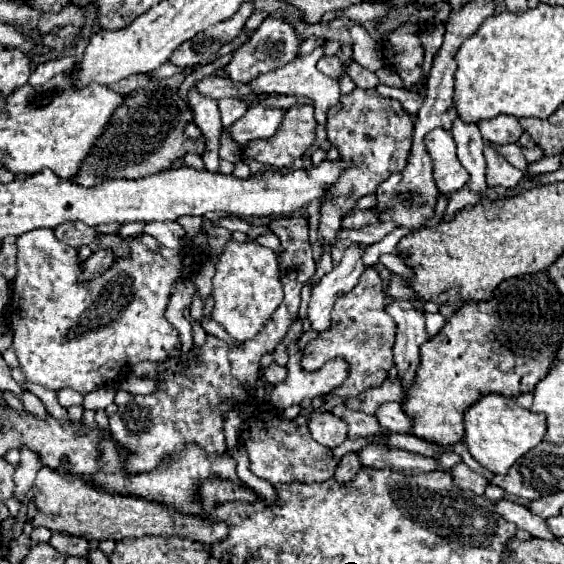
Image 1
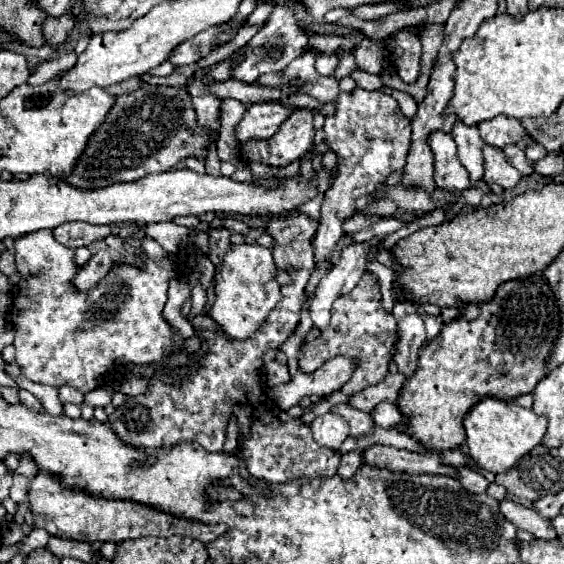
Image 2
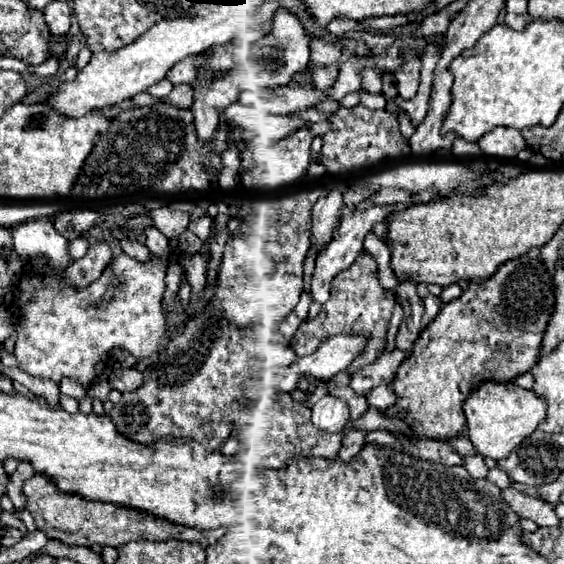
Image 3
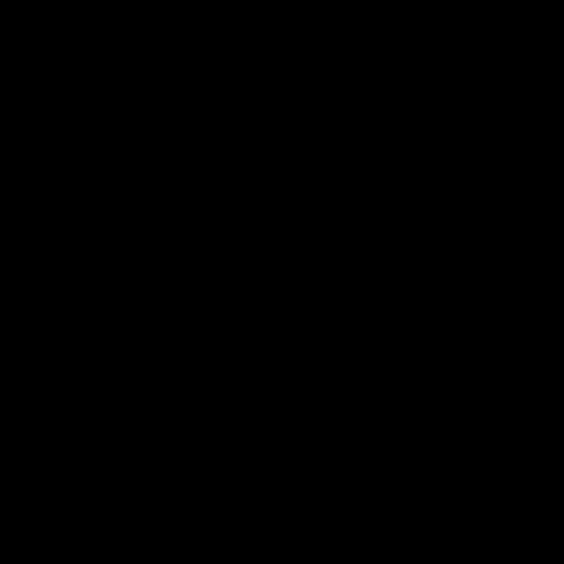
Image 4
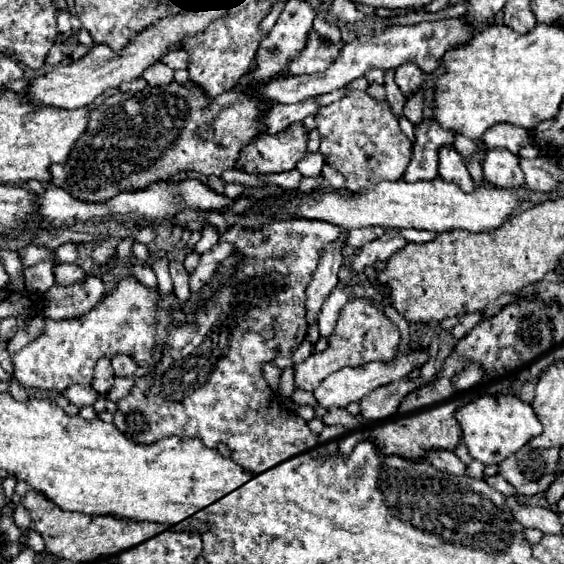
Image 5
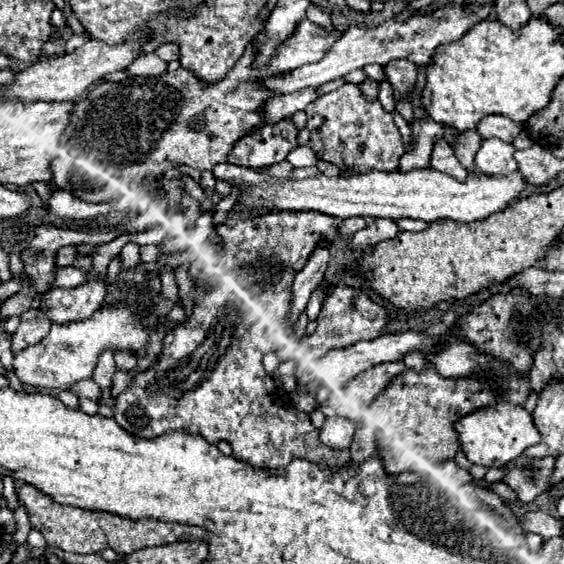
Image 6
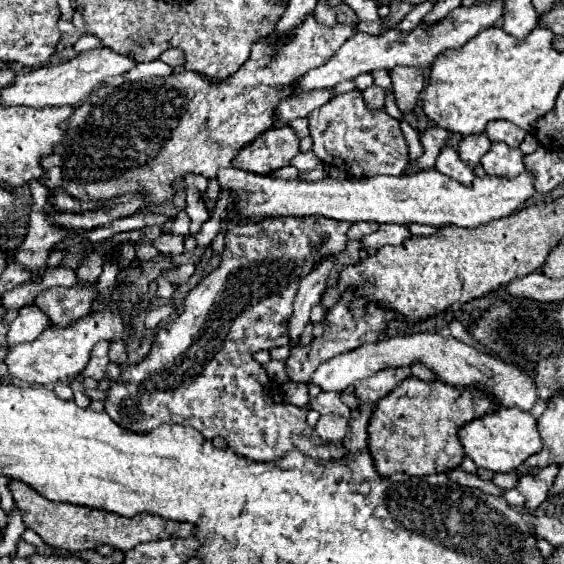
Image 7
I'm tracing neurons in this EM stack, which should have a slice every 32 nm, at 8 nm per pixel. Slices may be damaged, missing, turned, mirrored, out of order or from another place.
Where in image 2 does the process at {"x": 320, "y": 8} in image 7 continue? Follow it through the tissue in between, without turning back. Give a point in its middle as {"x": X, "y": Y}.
{"x": 328, "y": 44}

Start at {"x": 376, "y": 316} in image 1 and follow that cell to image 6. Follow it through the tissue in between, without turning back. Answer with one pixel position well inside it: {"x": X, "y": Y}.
{"x": 350, "y": 316}

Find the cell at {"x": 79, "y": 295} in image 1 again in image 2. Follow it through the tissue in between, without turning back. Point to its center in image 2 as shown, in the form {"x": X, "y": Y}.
{"x": 64, "y": 337}

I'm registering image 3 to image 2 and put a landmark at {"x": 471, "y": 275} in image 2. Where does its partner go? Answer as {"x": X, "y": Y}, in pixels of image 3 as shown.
{"x": 470, "y": 252}

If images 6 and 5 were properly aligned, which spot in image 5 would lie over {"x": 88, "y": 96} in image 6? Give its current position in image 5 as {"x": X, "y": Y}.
{"x": 95, "y": 105}

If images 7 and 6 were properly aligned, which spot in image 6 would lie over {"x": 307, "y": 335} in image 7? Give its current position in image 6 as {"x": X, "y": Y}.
{"x": 300, "y": 332}

